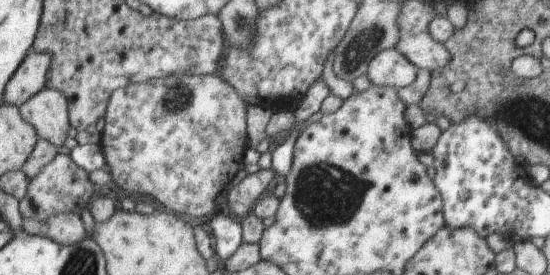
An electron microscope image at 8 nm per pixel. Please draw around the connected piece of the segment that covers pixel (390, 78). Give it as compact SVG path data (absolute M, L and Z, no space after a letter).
M394 47L378 51L369 60L365 76L376 86L394 89L410 86L416 76L416 67Z

